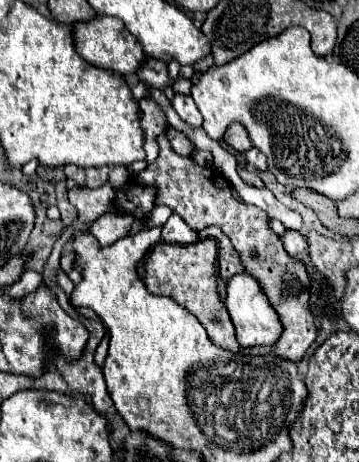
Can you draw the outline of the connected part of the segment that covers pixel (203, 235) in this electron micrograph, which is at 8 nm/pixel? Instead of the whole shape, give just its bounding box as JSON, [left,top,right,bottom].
[199,227,243,279]

